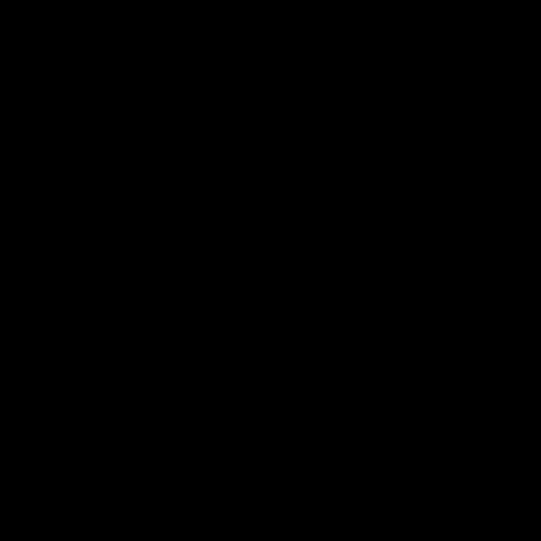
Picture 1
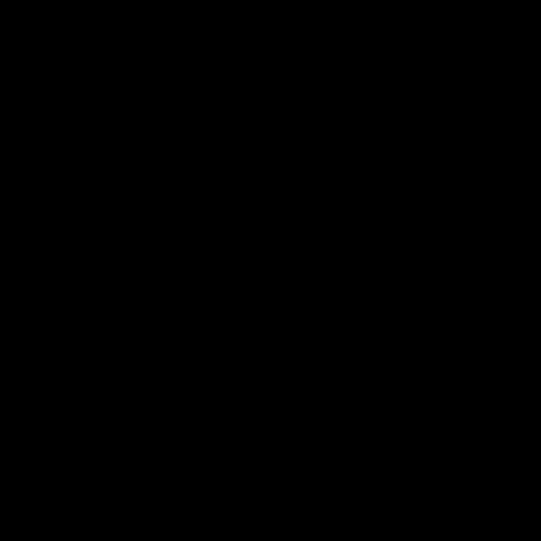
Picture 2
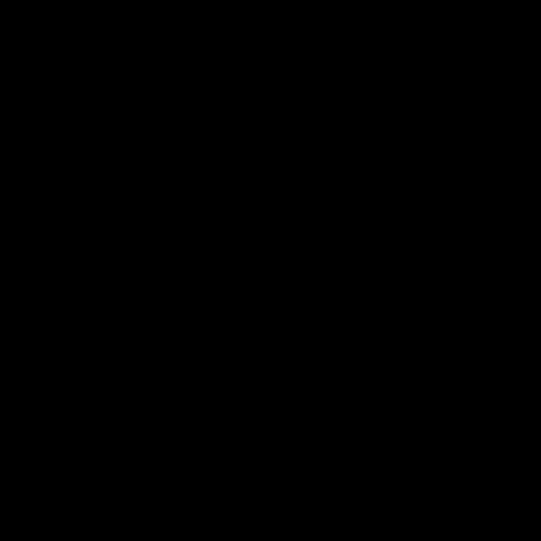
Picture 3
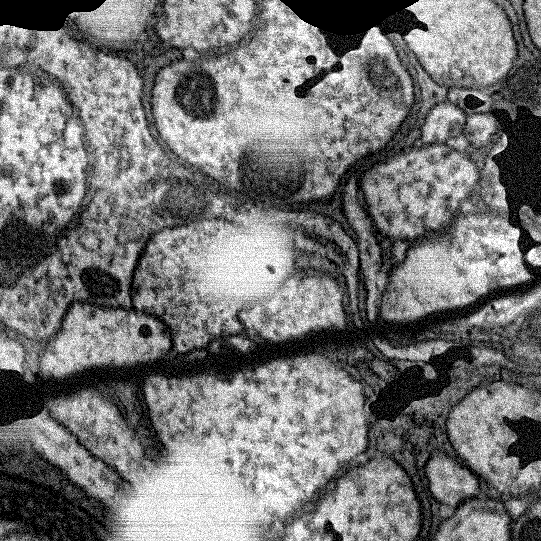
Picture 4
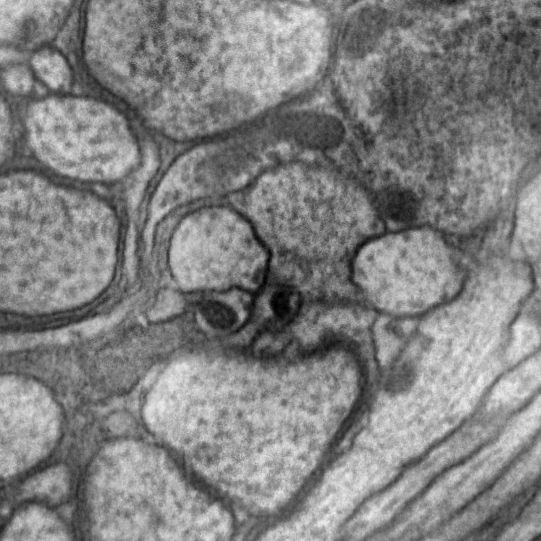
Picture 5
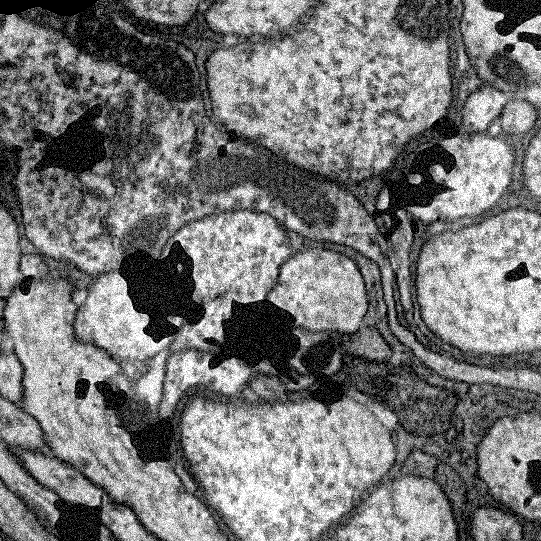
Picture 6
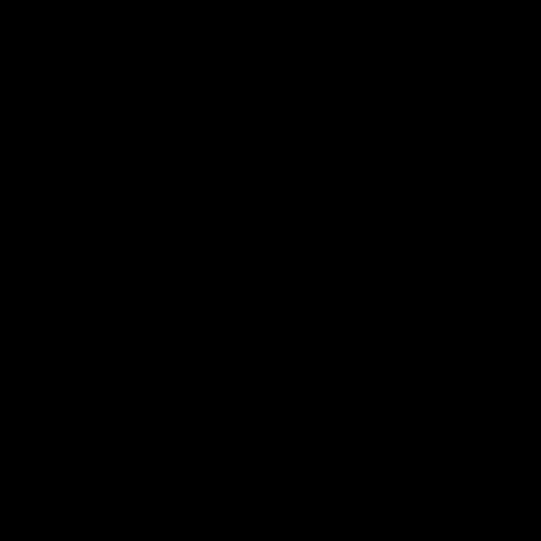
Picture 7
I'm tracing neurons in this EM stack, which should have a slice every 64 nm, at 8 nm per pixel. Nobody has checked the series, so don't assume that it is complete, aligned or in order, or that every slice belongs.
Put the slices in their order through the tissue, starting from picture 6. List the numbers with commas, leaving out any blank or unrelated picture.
6, 5, 4

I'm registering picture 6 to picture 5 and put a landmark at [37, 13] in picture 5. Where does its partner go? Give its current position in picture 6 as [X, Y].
[495, 53]

